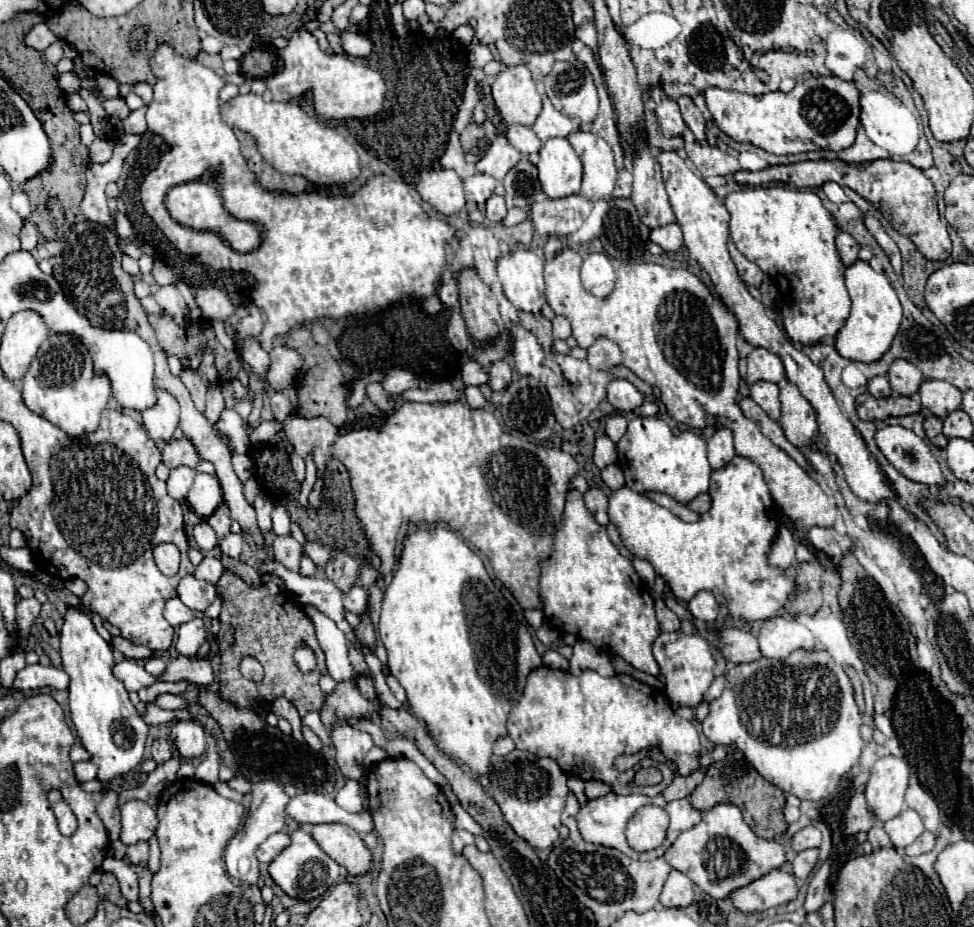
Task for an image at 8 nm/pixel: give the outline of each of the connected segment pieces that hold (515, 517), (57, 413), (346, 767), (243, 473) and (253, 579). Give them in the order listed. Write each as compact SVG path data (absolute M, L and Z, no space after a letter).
M458 400L442 404L410 404L410 410L394 410L380 430L360 428L340 434L338 428L326 418L306 422L306 418L300 416L288 416L284 430L302 458L306 458L310 448L316 448L314 462L318 468L318 482L310 492L312 506L322 504L324 462L337 459L346 466L352 478L356 514L372 544L372 550L382 560L382 574L390 574L394 570L396 538L404 520L428 524L442 520L488 556L496 578L502 580L522 608L542 608L538 596L540 560L550 554L556 522L564 510L570 480L578 474L578 464L570 454L514 438L508 432L502 432L492 412L484 408L472 410Z
M54 334L42 342L38 354L34 356L26 376L22 378L22 398L24 404L38 416L46 418L68 436L90 434L98 428L100 414L112 394L110 378L106 374L94 374L94 362L90 350L74 334Z
M338 724L332 734L330 740L336 748L336 762L342 770L342 774L346 778L352 780L362 780L368 772L368 768L354 768L358 764L364 764L364 756L368 754L368 750L372 748L372 738L368 732L360 732L352 726L346 724Z
M220 434L220 438L222 438L224 444L228 446L228 450L232 452L232 466L234 466L234 472L236 472L238 480L240 480L242 484L246 484L246 482L252 478L252 460L250 460L250 456L248 456L248 454L234 452L232 446L230 446L230 442L228 442L228 438L226 438L224 434Z
M238 562L238 566L236 566L236 574L238 574L248 586L260 586L260 584L262 584L262 578L258 576L256 568L252 568L252 566L244 564L244 562Z

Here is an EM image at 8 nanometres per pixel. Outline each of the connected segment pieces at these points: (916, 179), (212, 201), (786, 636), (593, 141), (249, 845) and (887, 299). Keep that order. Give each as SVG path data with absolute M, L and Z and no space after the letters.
M818 160L818 162L798 162L788 166L770 166L760 172L736 172L734 180L746 186L766 186L772 182L784 182L790 188L814 188L822 186L824 182L838 182L840 186L848 186L858 192L862 198L872 202L886 220L898 230L900 234L908 236L910 240L918 242L918 250L928 260L948 260L952 252L952 240L948 234L946 224L938 216L936 208L936 188L922 170L914 168L908 162L894 162L894 160L874 160L864 164L846 164L840 160Z
M194 180L194 182L174 186L166 196L166 208L170 216L182 226L190 226L192 230L210 230L214 234L222 234L222 240L228 246L232 246L232 250L236 252L250 252L260 244L260 238L262 238L260 228L250 222L240 222L234 216L230 216L222 204L218 188L212 182Z
M782 616L764 622L758 642L764 658L788 658L794 650L816 648L816 638L804 624Z
M574 132L568 136L576 154L584 164L584 180L580 194L590 200L610 198L618 180L614 152L610 144L592 132Z
M256 782L256 784L244 784L244 792L252 792L252 806L246 814L246 822L242 830L228 842L224 860L226 860L226 870L232 878L242 880L244 884L256 884L258 882L258 860L256 860L256 850L260 842L264 842L270 834L282 832L284 824L288 820L286 806L290 802L290 796L284 792L284 788L276 782Z
M862 260L846 268L846 288L852 298L852 312L836 336L836 350L840 356L854 362L878 362L878 358L882 358L892 346L892 340L902 324L902 306L898 296L890 280L884 274L872 270L872 266Z

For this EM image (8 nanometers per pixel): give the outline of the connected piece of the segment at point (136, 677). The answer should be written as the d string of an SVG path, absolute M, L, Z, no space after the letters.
M136 660L118 662L114 666L114 676L124 682L126 690L134 690L134 692L138 692L140 688L146 688L146 686L152 686L156 682L156 678L152 674L148 674Z

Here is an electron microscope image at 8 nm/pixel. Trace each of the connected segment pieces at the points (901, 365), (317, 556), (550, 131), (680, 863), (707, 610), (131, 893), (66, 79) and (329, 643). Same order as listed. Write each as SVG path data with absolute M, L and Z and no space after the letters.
M896 360L888 370L888 378L894 394L900 396L914 396L924 380L922 372L908 360Z
M306 540L306 544L302 546L304 554L316 564L316 566L324 566L330 560L330 552L324 544L316 542L316 540Z
M538 82L538 92L540 92L542 104L544 104L540 116L536 118L536 122L534 122L534 126L532 126L534 132L538 134L538 138L544 142L544 140L548 140L548 138L568 136L570 132L574 132L574 130L576 130L574 120L568 118L566 114L562 114L560 110L556 110L556 108L552 106L552 102L548 100L548 96L546 96L546 92L544 92L544 84L542 84L542 82Z
M718 804L702 814L702 822L698 826L684 830L666 850L664 858L672 868L686 874L712 898L728 900L734 890L748 886L774 868L782 868L786 862L786 852L782 844L758 838L744 822L742 810L738 810L738 806Z
M702 590L688 602L688 610L700 622L714 622L718 616L718 600L714 594Z
M106 858L102 864L102 870L116 874L120 882L120 890L126 900L138 900L138 876L130 864L126 864L124 860Z
M60 74L58 84L66 94L78 94L80 92L80 80L74 74Z
M304 606L304 612L316 628L320 648L326 654L328 674L336 682L350 680L352 664L348 660L348 640L342 634L342 630L338 630L338 626L334 626L334 622L330 622L330 618L326 618L326 614L322 614L320 610L314 610L314 606Z

